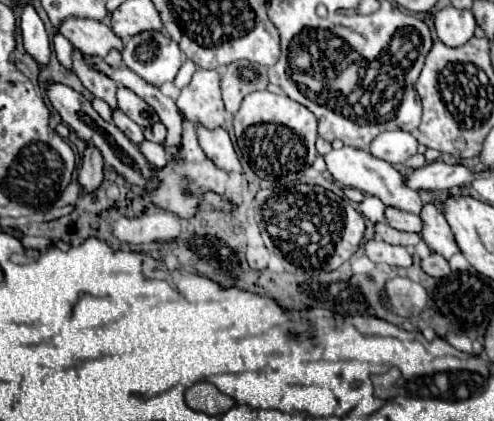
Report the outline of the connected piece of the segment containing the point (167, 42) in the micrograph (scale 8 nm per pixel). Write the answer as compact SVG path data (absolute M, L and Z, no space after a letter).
M142 32L124 40L124 64L152 86L172 82L182 66L178 44L162 32Z

